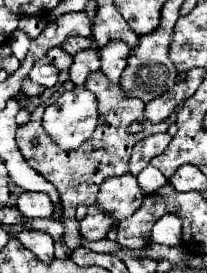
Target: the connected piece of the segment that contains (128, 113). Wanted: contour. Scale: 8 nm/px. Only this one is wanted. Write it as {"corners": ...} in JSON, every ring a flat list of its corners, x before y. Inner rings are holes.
{"corners":[[102,71,92,73,86,79,86,89,92,91,98,99,98,125,94,135,90,137,90,141,82,143,78,149,72,151,62,151,58,149,58,145,54,145,54,141,50,137,46,137,46,131,42,127,42,121,28,121,26,125,18,127,16,131,16,143,18,149,22,151,24,159,28,161,28,165,40,173,46,181,50,181,58,193,60,193,60,203,62,203,62,225,64,225,64,245,68,247,68,251,74,251,78,247,82,247,80,243,80,233,78,233,78,221,76,221,76,207,86,203,86,205,94,205,96,203,96,195,98,195,98,187,104,179,108,177,116,177,116,175,126,175,128,173,128,159,132,155,132,147,154,133,166,133,168,131,168,121,158,123,156,127,152,123,146,121,146,117,142,117,146,103,138,101,138,99,130,99,122,93,120,85,114,85,110,81,106,81,106,75],[130,123,144,123,144,131,136,133,136,135,128,135,128,125]]}

